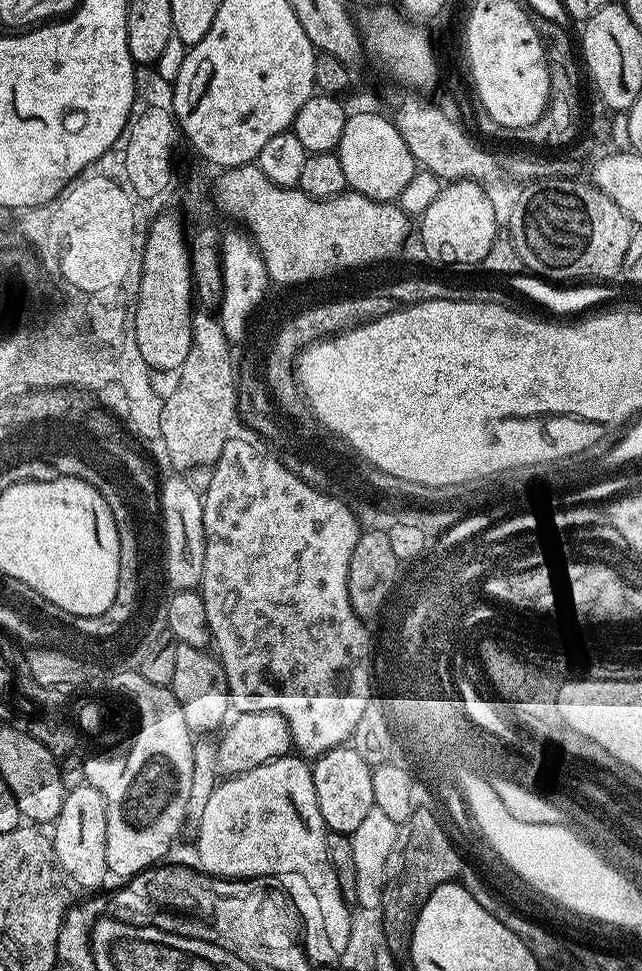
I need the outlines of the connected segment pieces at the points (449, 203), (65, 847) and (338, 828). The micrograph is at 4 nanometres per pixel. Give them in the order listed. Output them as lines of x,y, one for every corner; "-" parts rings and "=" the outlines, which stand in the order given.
453,180
441,187
438,198
419,217
418,239
426,248
432,264
476,264
486,258
498,235
496,204
488,197
489,189
476,180
=
86,782
81,788
67,789
54,827
56,829
50,832
50,839
57,869
88,892
102,887
104,879
110,876
106,862
106,806
102,794
=
351,746
333,748
315,759
311,765
314,794
318,794
318,810
322,810
324,827
329,832
351,834
376,803
373,767
368,766

